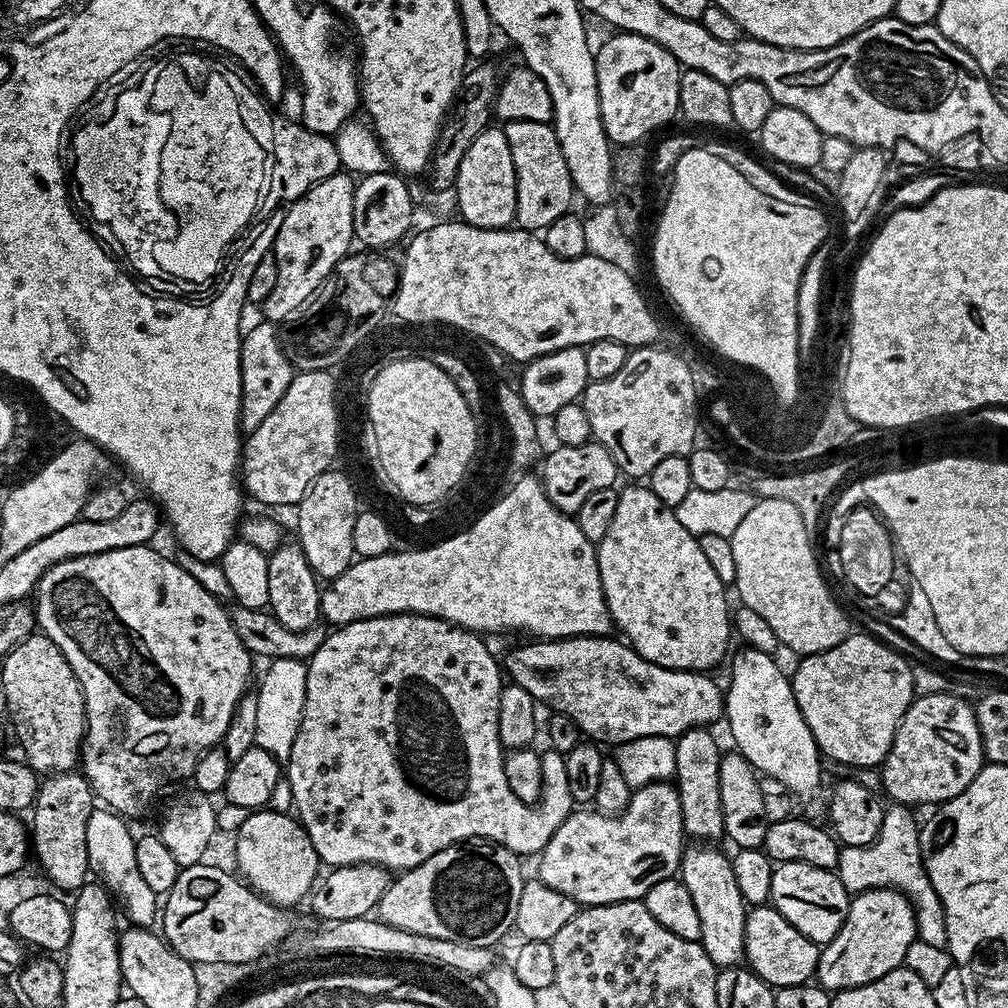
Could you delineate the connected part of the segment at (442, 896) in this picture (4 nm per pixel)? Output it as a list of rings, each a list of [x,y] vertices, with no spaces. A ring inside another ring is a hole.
[[[490,840],[451,844],[426,862],[401,871],[389,883],[380,899],[379,919],[398,930],[492,948],[516,927],[518,898],[526,879],[520,864],[521,857],[515,852]]]

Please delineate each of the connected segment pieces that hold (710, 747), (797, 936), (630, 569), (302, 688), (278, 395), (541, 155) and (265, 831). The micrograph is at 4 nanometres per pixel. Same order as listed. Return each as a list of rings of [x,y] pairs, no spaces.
[[[707,727],[691,728],[677,737],[674,784],[679,794],[679,806],[682,807],[684,832],[689,839],[716,842],[724,836],[720,780],[722,756]]]
[[[752,906],[747,909],[746,930],[744,931],[744,955],[747,967],[758,973],[773,989],[807,984],[816,975],[820,961],[821,945],[815,944],[802,934],[777,908]]]
[[[641,486],[641,488],[628,488],[620,492],[618,498],[618,510],[614,510],[614,519],[610,522],[610,530],[606,530],[606,538],[602,538],[596,550],[596,561],[598,562],[598,570],[602,578],[602,590],[606,598],[606,606],[612,615],[612,623],[617,629],[620,628],[623,639],[632,645],[632,649],[636,651],[642,658],[646,658],[650,662],[654,662],[663,668],[677,668],[683,672],[703,672],[707,673],[708,668],[712,668],[715,664],[720,664],[729,655],[728,652],[728,635],[731,637],[734,632],[733,625],[730,623],[730,608],[728,612],[728,596],[726,593],[726,585],[718,578],[718,574],[714,574],[713,568],[710,566],[709,560],[702,555],[702,546],[699,539],[695,535],[689,533],[685,527],[678,522],[673,509],[664,504],[654,495],[651,488]]]
[[[294,658],[273,660],[267,666],[269,668],[265,670],[264,677],[260,680],[260,689],[255,689],[254,692],[258,702],[256,747],[274,754],[276,760],[286,762],[292,753],[294,738],[298,734],[298,726],[306,702],[308,666],[305,661]]]
[[[259,322],[243,333],[240,342],[240,369],[242,370],[242,406],[240,426],[245,433],[262,426],[270,410],[282,402],[282,394],[290,390],[294,369],[290,358],[284,353],[281,333],[271,322]]]
[[[509,120],[503,125],[506,142],[510,142],[510,154],[514,158],[516,175],[516,218],[519,227],[539,233],[550,222],[562,218],[572,205],[574,185],[566,158],[560,149],[556,130],[552,124],[530,122],[529,120]]]
[[[252,810],[245,816],[248,817],[238,825],[236,833],[239,875],[273,904],[293,906],[304,895],[305,899],[321,875],[322,861],[303,824],[288,812]]]

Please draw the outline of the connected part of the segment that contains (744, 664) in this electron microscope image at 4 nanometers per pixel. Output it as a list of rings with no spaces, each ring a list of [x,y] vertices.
[[[747,646],[732,660],[732,681],[726,684],[724,697],[724,715],[728,717],[730,727],[736,741],[735,751],[741,752],[752,763],[757,773],[777,780],[784,788],[789,788],[796,796],[808,796],[820,788],[820,760],[822,753],[816,744],[810,726],[806,726],[806,718],[802,718],[802,710],[798,710],[798,702],[794,698],[792,681],[789,673],[783,672],[776,665],[777,657],[771,652],[754,650]]]

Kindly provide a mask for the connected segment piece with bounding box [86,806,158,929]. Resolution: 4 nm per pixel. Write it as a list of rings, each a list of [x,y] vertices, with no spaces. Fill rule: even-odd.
[[[100,806],[92,811],[86,825],[86,854],[91,875],[112,893],[115,903],[128,915],[128,924],[151,929],[158,920],[158,896],[150,890],[142,870],[138,870],[137,837],[128,829],[125,817]]]

